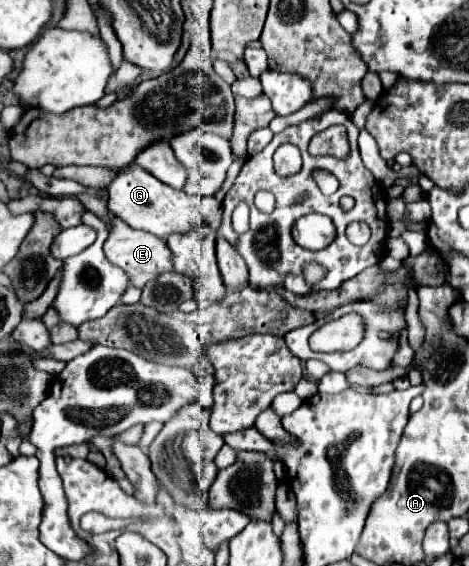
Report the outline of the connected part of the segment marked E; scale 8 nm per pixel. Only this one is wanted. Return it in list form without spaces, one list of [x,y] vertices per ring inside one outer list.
[[[110,216],[110,224],[112,224],[112,230],[110,230],[110,236],[108,236],[106,246],[104,246],[106,258],[114,266],[122,268],[126,272],[126,276],[130,276],[132,286],[142,288],[148,280],[154,280],[154,276],[172,270],[170,250],[166,248],[166,242],[162,238],[148,234],[148,232],[142,232],[142,230],[134,230],[126,222],[118,220],[116,216]]]

